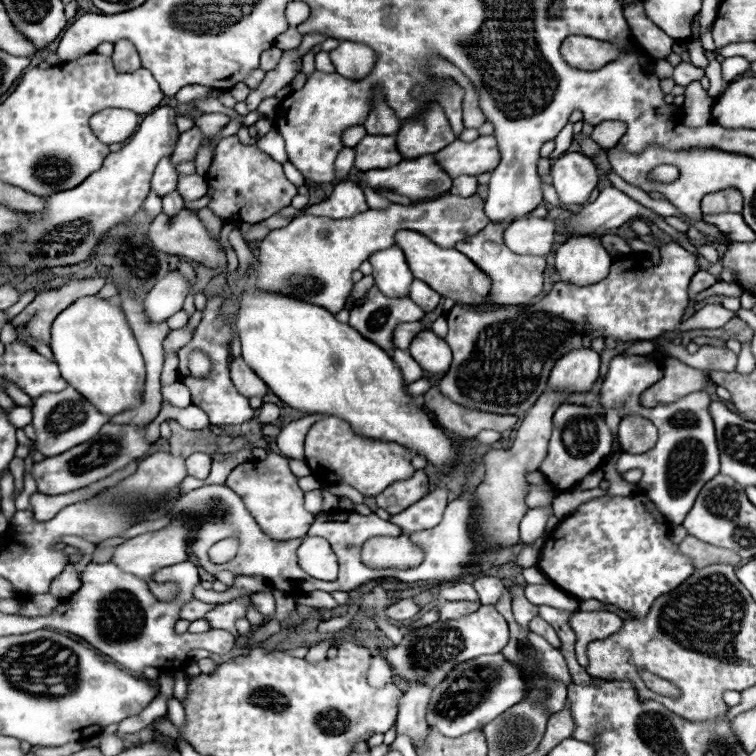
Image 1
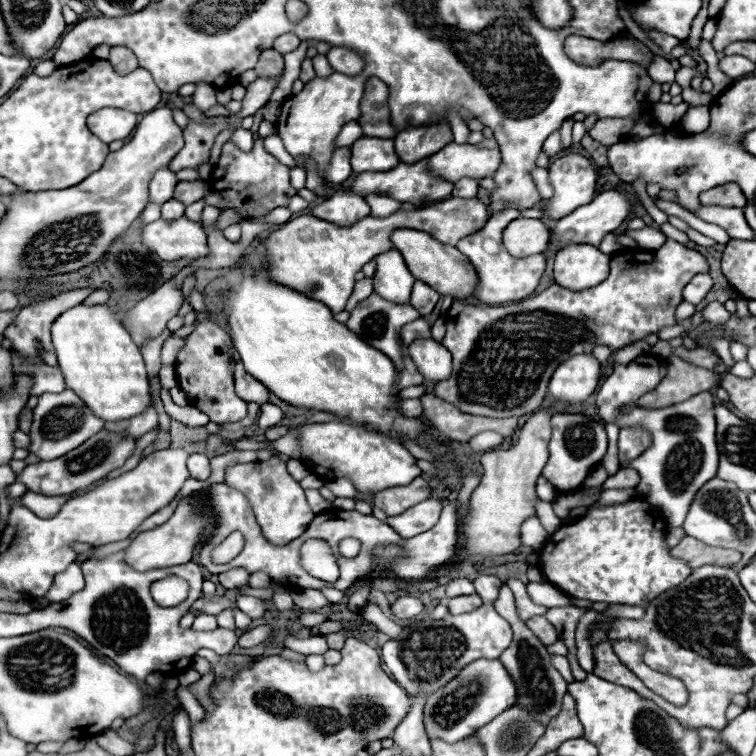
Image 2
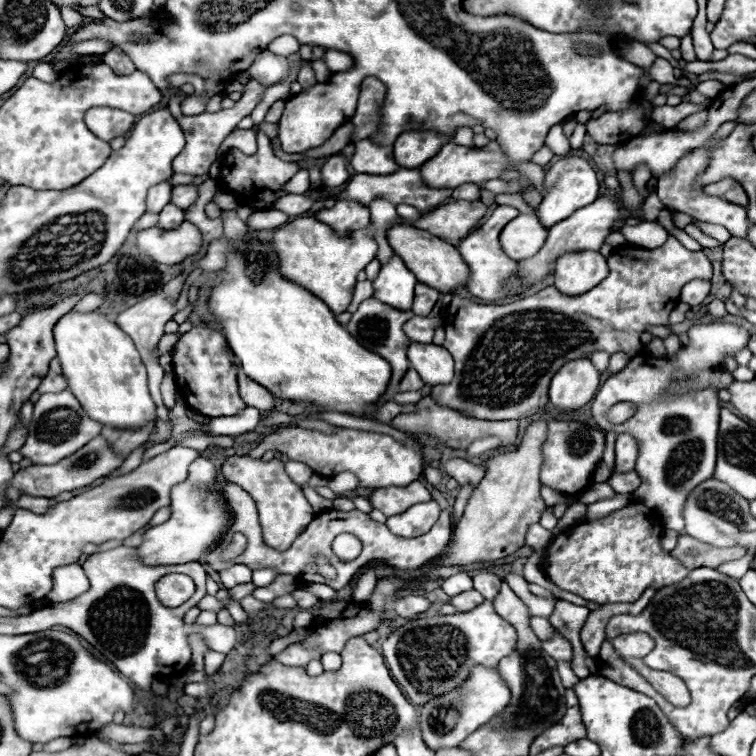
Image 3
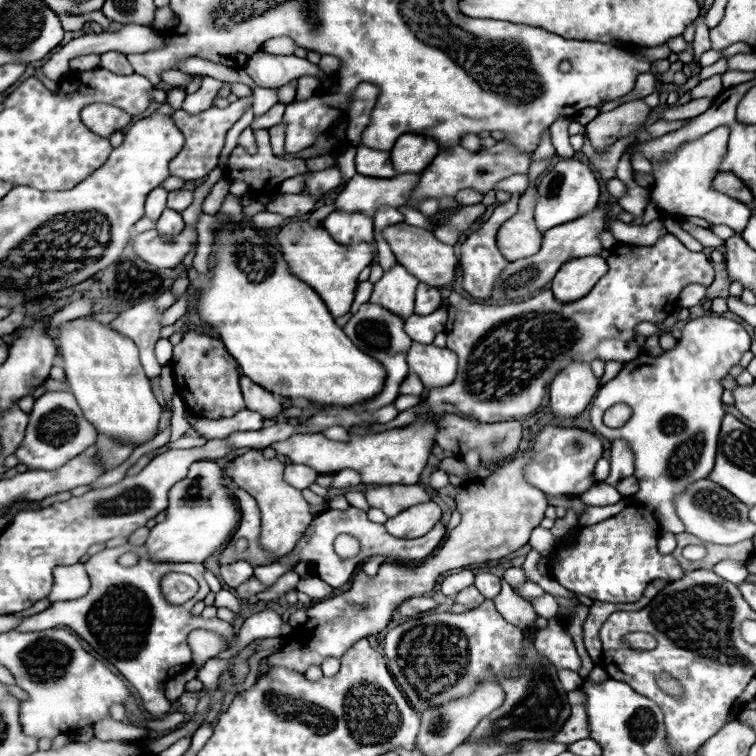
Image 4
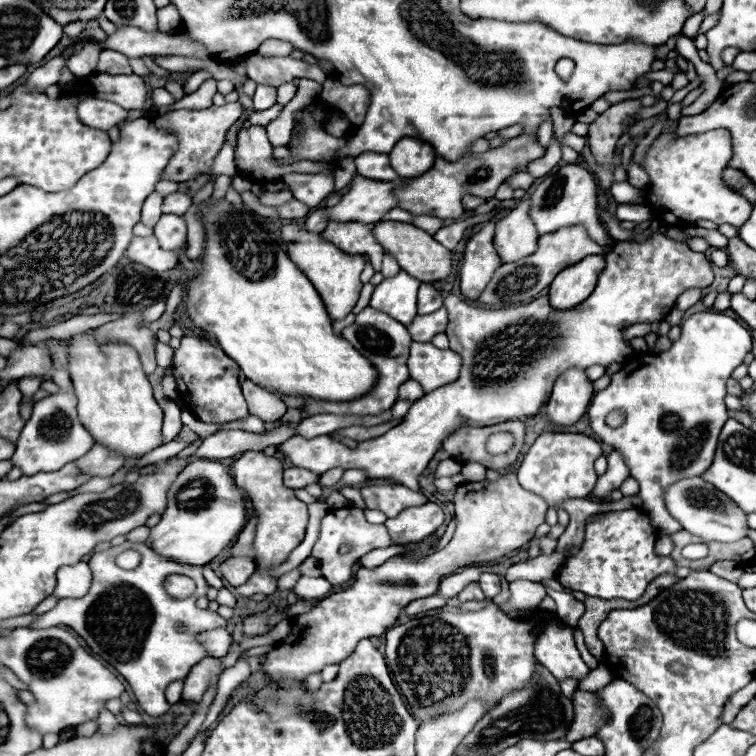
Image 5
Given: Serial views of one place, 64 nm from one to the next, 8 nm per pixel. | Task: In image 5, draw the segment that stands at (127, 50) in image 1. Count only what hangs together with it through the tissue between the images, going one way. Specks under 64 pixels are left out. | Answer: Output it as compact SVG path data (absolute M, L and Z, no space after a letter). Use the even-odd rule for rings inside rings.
M102 50L98 64L96 64L98 74L130 74L130 64L124 54L118 54L114 50Z

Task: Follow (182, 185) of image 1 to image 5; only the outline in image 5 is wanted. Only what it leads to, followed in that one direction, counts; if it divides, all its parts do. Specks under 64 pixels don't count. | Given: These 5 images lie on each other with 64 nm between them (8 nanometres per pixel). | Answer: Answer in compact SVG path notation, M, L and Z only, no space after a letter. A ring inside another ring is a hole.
M170 194L164 198L164 204L162 204L162 212L164 214L184 214L188 208L192 206L192 198L186 196L186 194Z

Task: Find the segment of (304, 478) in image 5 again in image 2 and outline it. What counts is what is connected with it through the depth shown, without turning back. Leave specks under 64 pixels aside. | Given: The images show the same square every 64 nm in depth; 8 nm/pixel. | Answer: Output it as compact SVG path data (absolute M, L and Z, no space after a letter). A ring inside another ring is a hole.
M288 460L286 468L288 468L288 472L292 474L292 478L294 478L294 480L298 480L298 482L310 474L308 466L306 466L304 462L300 462L300 460Z

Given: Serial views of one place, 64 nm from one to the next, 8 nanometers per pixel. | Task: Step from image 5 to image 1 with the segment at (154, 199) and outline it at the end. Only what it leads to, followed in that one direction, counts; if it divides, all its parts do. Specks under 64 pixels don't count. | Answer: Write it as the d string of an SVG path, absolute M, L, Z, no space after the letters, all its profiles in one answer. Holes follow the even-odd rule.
M162 158L160 166L156 166L156 172L154 172L154 178L152 178L152 190L160 198L164 198L172 190L176 190L176 182L178 182L176 168L170 164L170 158Z

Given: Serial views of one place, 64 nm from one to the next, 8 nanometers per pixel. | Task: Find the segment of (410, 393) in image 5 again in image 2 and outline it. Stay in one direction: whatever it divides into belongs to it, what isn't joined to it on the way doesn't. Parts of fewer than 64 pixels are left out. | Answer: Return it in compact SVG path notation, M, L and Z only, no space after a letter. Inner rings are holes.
M406 356L406 358L404 358L404 370L402 370L400 376L398 376L398 388L404 390L404 388L408 388L408 386L420 386L420 384L424 384L424 378L422 378L420 372L416 370L414 362Z

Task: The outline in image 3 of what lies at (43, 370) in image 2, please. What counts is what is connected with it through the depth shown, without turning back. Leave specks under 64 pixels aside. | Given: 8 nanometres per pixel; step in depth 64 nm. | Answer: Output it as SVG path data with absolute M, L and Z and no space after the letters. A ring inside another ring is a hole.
M48 372L48 374L44 376L38 392L40 392L40 394L44 394L44 392L62 392L62 390L66 390L66 388L68 388L68 386L66 386L66 378L64 378L62 374Z

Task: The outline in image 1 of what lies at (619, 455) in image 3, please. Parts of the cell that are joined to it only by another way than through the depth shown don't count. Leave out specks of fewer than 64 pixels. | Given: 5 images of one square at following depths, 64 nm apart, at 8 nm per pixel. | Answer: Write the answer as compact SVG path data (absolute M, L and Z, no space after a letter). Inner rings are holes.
M628 416L620 422L618 438L620 438L622 452L644 454L656 444L658 434L656 434L656 428L652 426L652 422L648 422L646 418Z

